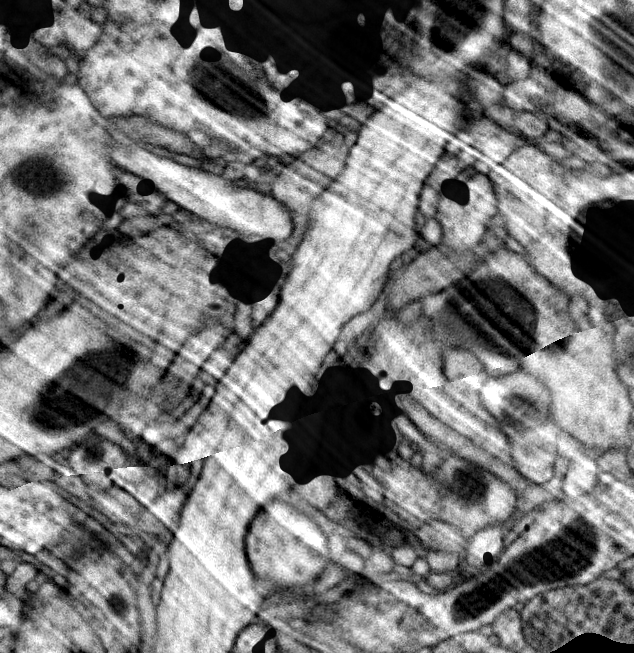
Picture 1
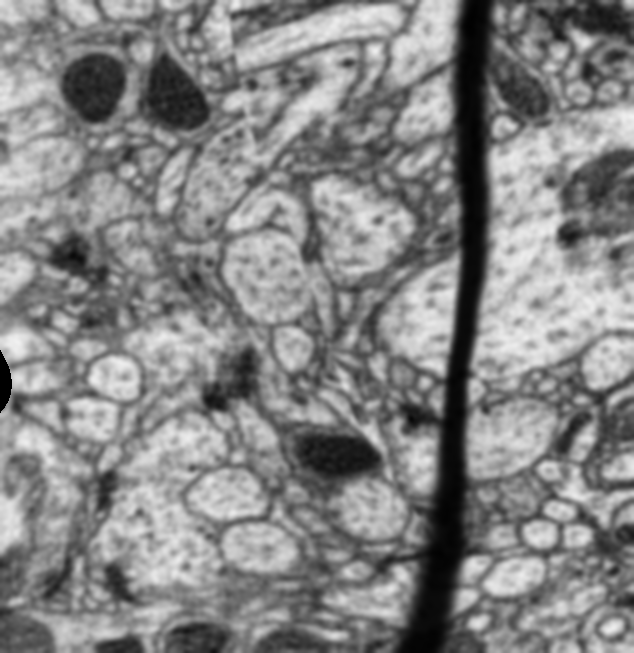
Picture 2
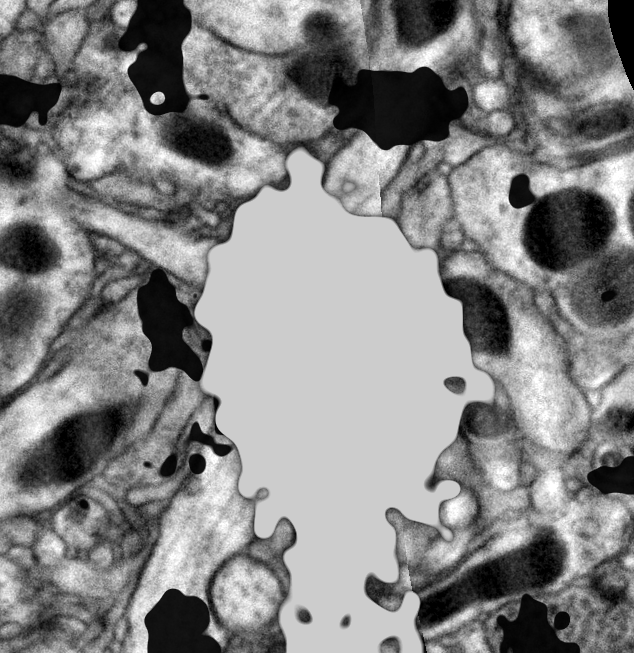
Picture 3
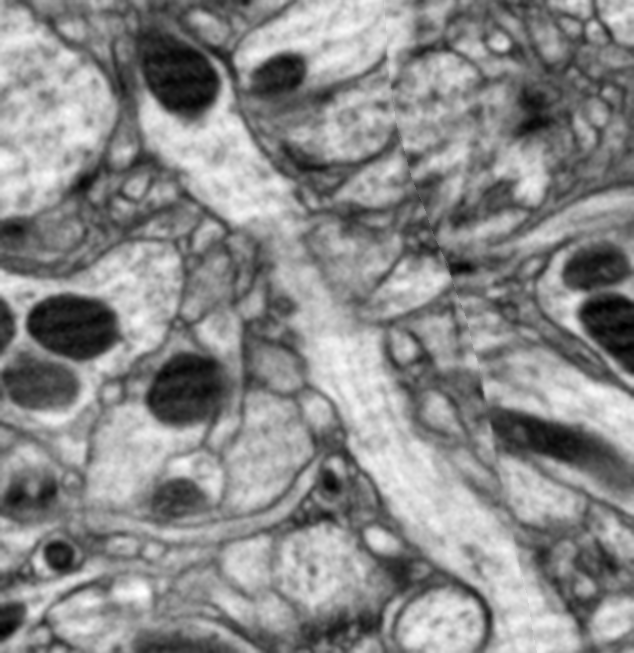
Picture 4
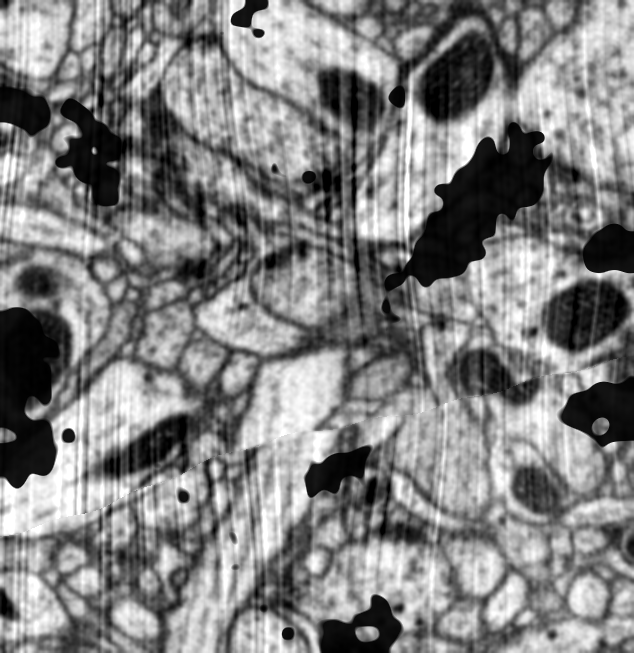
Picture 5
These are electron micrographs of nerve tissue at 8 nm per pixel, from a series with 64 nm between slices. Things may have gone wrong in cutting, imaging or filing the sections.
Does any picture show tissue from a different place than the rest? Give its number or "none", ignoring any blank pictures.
2

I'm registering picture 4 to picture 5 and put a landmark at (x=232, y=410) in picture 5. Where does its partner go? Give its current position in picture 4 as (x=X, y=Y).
(x=400, y=372)

